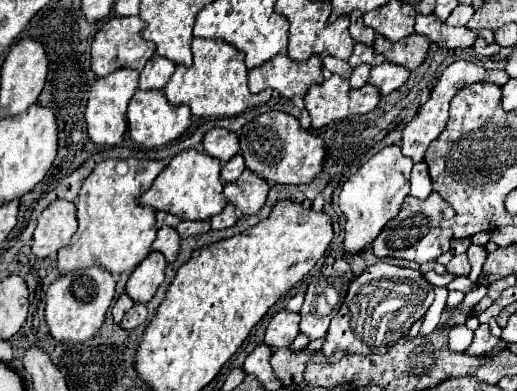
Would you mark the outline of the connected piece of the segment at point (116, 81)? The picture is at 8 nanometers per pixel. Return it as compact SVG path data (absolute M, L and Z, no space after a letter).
M122 68L112 72L106 78L98 78L90 90L90 98L86 104L86 124L88 136L98 146L116 146L124 140L126 134L126 106L138 88L138 72L130 68Z

